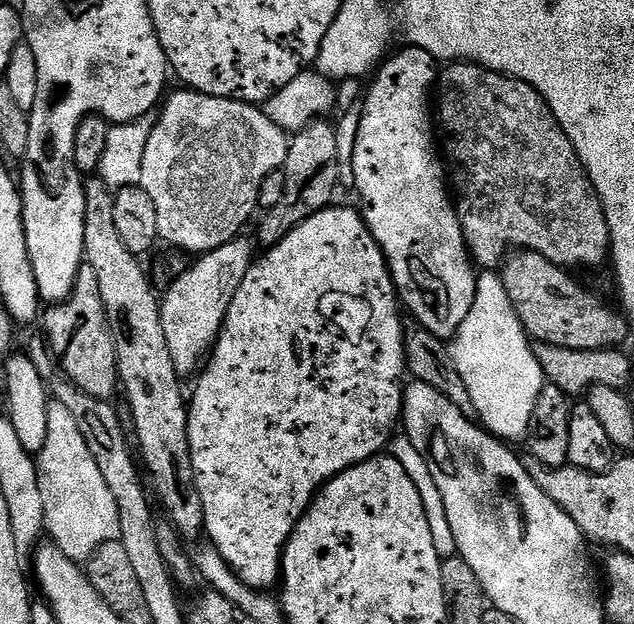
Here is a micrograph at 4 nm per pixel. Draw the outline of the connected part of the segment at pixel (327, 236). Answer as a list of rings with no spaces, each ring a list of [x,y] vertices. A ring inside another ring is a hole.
[[[340,203],[332,204],[301,222],[296,229],[289,231],[281,243],[270,246],[263,258],[256,260],[251,270],[241,279],[241,287],[233,295],[233,303],[229,303],[229,311],[223,320],[223,328],[198,374],[199,382],[195,385],[195,394],[190,394],[187,407],[187,426],[189,427],[189,451],[193,459],[193,475],[197,483],[197,491],[201,491],[201,507],[205,511],[203,528],[205,537],[216,551],[229,563],[229,567],[249,587],[260,591],[271,591],[276,588],[281,577],[283,563],[283,546],[291,538],[295,524],[301,520],[303,513],[311,505],[320,488],[327,484],[329,478],[348,468],[349,463],[368,461],[371,456],[380,452],[379,445],[387,441],[387,429],[400,424],[403,412],[403,390],[405,388],[405,347],[403,346],[403,330],[405,321],[399,318],[401,302],[395,291],[395,284],[387,266],[385,255],[373,239],[369,227],[363,221],[363,214],[358,208],[346,209]],[[323,444],[323,457],[331,461],[327,474],[319,470],[315,460],[319,457],[319,449],[315,445]]]

